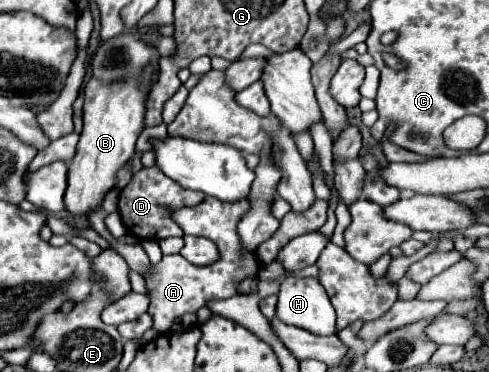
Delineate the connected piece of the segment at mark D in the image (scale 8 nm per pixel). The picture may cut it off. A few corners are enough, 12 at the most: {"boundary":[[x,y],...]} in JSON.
{"boundary":[[144,167],[120,191],[118,211],[138,239],[182,237],[168,209],[204,201]]}

